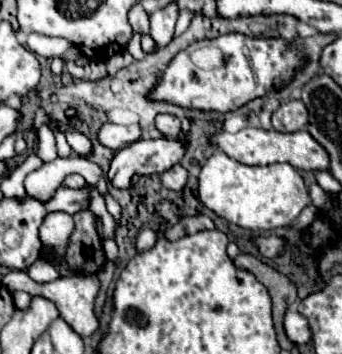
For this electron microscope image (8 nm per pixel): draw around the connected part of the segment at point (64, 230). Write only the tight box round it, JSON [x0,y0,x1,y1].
[39,213,75,277]

